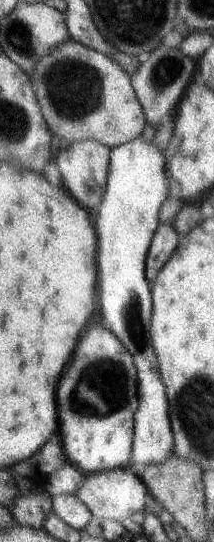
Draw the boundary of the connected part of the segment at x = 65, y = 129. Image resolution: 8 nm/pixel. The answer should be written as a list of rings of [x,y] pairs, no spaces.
[[[69,38],[39,61],[31,80],[49,131],[65,141],[65,146],[95,140],[112,148],[143,133],[146,119],[130,75],[107,54]]]

